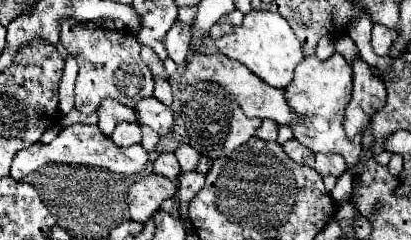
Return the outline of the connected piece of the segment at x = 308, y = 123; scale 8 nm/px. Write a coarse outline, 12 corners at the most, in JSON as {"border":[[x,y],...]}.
{"border":[[340,54],[306,56],[284,92],[294,138],[358,162],[362,136],[342,118],[352,68]]}

